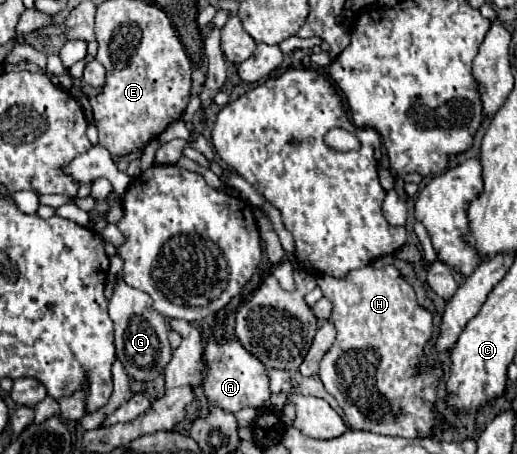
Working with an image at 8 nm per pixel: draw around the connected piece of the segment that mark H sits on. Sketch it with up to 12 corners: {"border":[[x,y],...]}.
{"border":[[397,267],[319,275],[319,377],[353,431],[431,437],[433,315]]}

